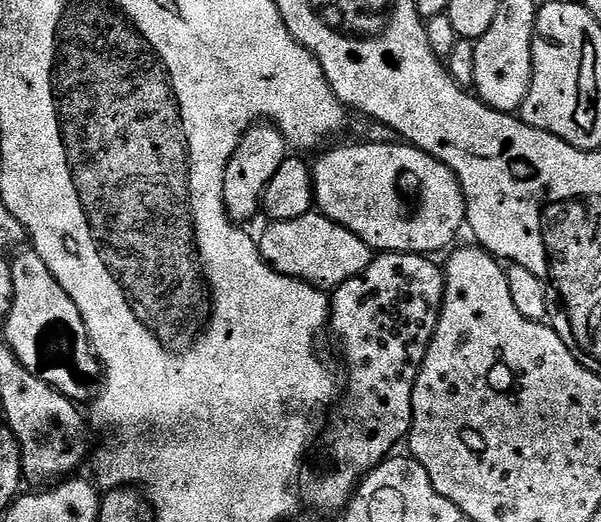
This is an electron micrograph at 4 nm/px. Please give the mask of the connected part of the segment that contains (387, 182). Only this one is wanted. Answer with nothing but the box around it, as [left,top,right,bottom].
[311,142,468,254]

